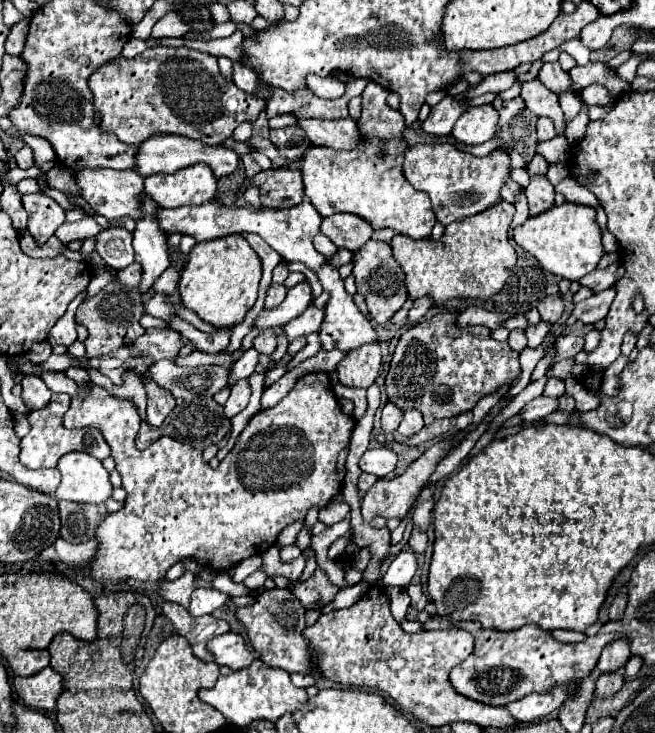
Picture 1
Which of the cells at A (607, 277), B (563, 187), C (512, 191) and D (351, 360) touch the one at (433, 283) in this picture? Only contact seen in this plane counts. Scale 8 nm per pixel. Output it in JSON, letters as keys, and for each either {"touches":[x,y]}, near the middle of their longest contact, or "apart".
{"A":"apart","B":"apart","C":{"touches":[508,202]},"D":"apart"}

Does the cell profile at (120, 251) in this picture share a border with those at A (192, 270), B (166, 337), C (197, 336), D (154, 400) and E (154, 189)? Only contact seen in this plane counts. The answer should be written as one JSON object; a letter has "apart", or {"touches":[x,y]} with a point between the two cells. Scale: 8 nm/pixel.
{"A":"apart","B":"apart","C":"apart","D":"apart","E":"apart"}

